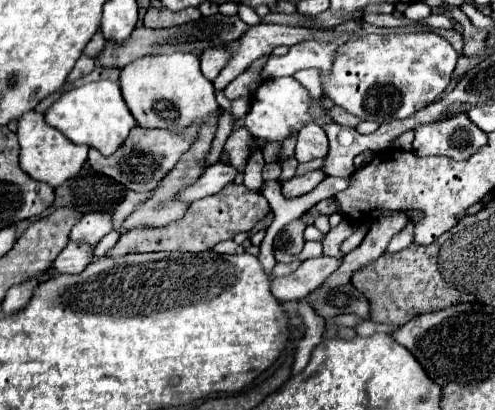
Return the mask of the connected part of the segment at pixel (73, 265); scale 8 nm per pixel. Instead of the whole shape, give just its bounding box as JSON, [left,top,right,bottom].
[52,243,92,273]

